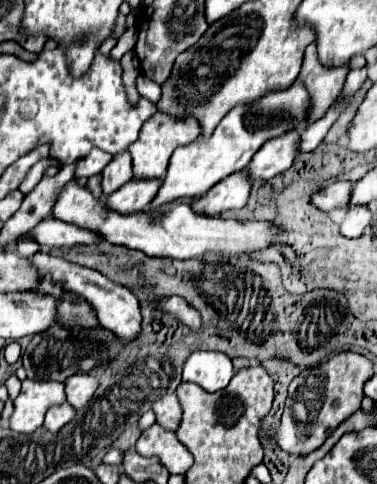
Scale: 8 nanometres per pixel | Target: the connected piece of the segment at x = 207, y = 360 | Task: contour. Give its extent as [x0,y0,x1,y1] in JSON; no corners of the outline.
[182,351,232,393]

